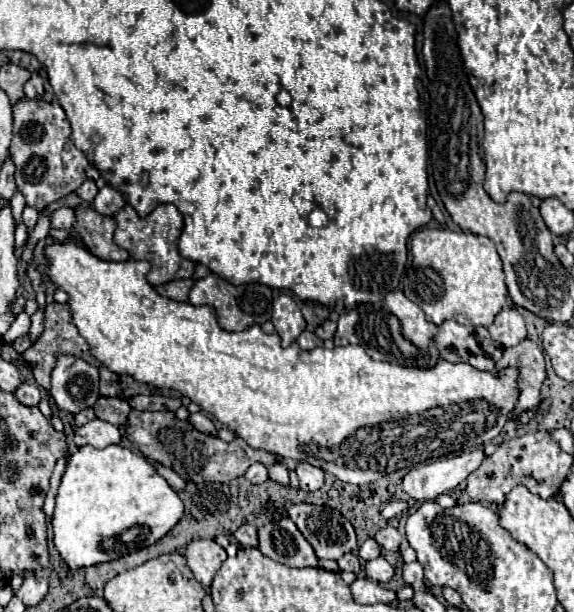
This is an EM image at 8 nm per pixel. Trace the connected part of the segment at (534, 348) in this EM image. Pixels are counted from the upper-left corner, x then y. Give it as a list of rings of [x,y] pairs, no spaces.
[[[523,339],[517,347],[507,347],[503,351],[501,363],[497,363],[497,369],[517,365],[519,367],[519,403],[515,407],[515,415],[527,423],[539,405],[539,391],[541,383],[545,379],[545,359],[541,347],[531,341]]]

